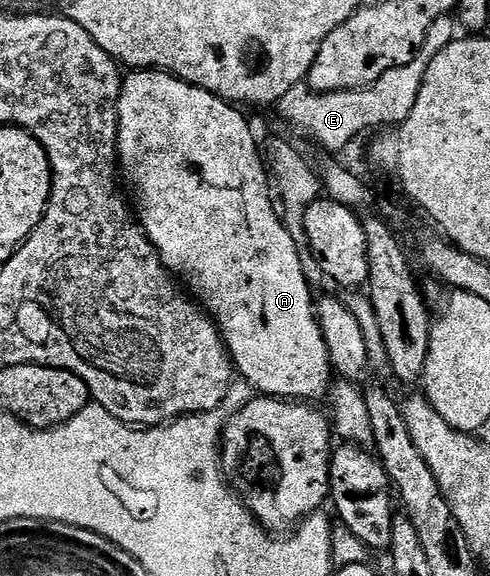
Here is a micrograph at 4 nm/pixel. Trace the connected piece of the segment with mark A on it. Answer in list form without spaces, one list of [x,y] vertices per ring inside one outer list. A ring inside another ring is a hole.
[[[134,69],[129,74],[130,76],[127,74],[122,80],[122,96],[118,98],[118,162],[121,178],[124,180],[125,186],[126,183],[130,186],[130,191],[134,194],[132,211],[137,222],[152,241],[152,245],[159,257],[162,258],[162,263],[166,266],[167,271],[181,280],[185,290],[214,320],[218,332],[221,333],[222,339],[226,343],[226,349],[230,353],[237,374],[255,392],[266,397],[291,401],[325,400],[331,393],[332,368],[328,357],[328,347],[324,345],[324,335],[318,325],[316,299],[315,296],[310,296],[310,283],[306,280],[306,271],[302,268],[301,257],[298,256],[298,243],[290,236],[289,229],[291,230],[291,228],[284,222],[280,211],[280,216],[278,216],[278,211],[274,208],[273,201],[270,200],[272,183],[268,178],[268,167],[264,162],[260,143],[258,147],[253,133],[250,132],[249,121],[238,112],[241,110],[235,104],[219,99],[217,95],[213,95],[211,91],[206,91],[202,87],[194,87],[191,83],[185,83],[184,80],[177,79],[175,75],[170,75],[167,71]]]

